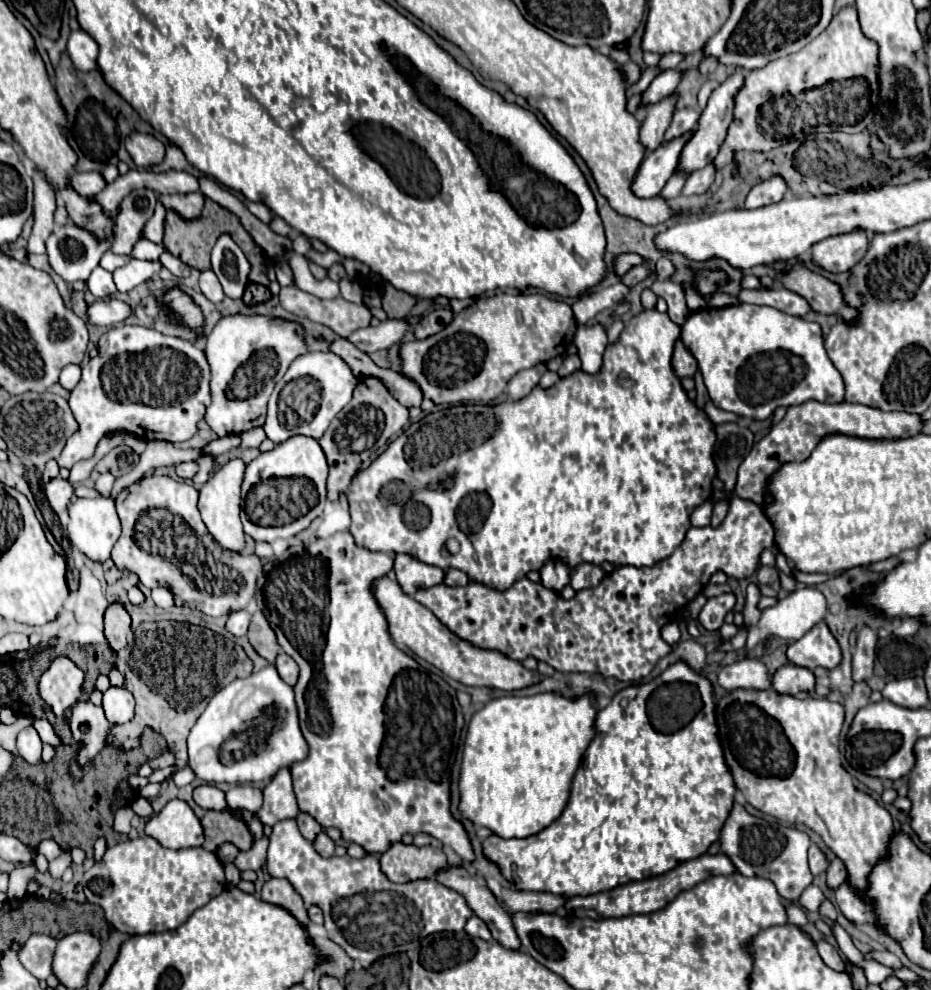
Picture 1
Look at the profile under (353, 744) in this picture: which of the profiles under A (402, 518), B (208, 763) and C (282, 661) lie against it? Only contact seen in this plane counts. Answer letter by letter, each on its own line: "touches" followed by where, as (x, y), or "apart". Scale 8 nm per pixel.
A: touches (367, 548)
B: touches (300, 729)
C: touches (295, 663)

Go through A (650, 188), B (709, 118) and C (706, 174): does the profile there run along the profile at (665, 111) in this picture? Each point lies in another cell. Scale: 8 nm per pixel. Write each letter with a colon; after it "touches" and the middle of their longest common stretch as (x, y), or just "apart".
A: touches (656, 147)
B: apart
C: apart

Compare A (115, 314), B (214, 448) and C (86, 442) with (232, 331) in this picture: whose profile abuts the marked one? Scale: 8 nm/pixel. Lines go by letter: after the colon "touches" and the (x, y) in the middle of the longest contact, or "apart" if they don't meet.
A: apart
B: touches (228, 435)
C: touches (208, 379)

